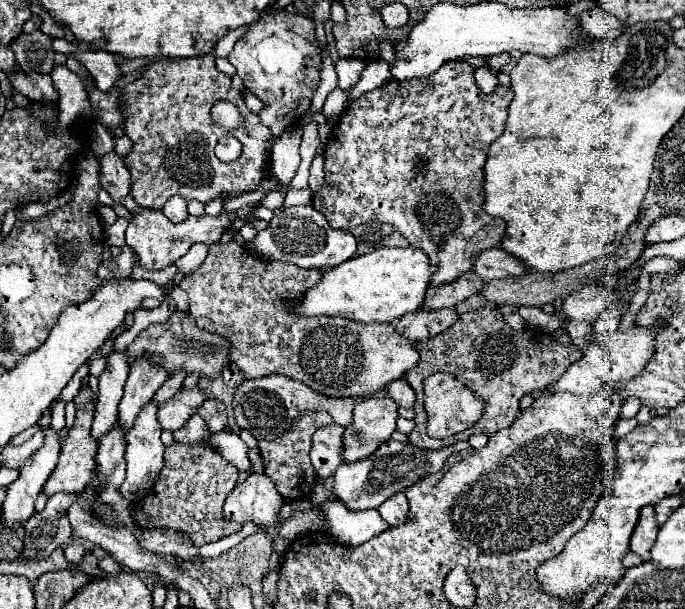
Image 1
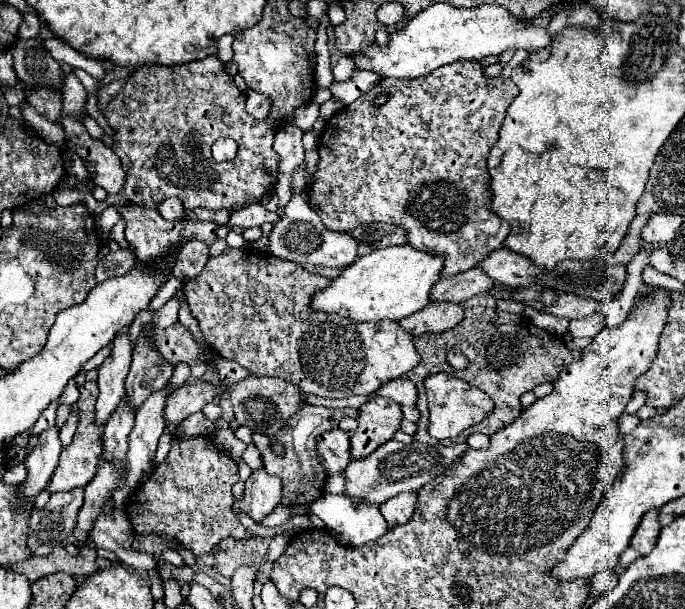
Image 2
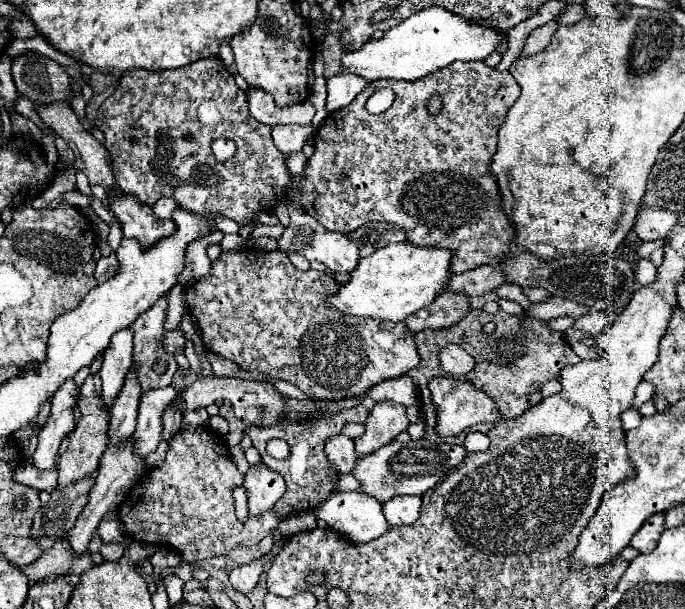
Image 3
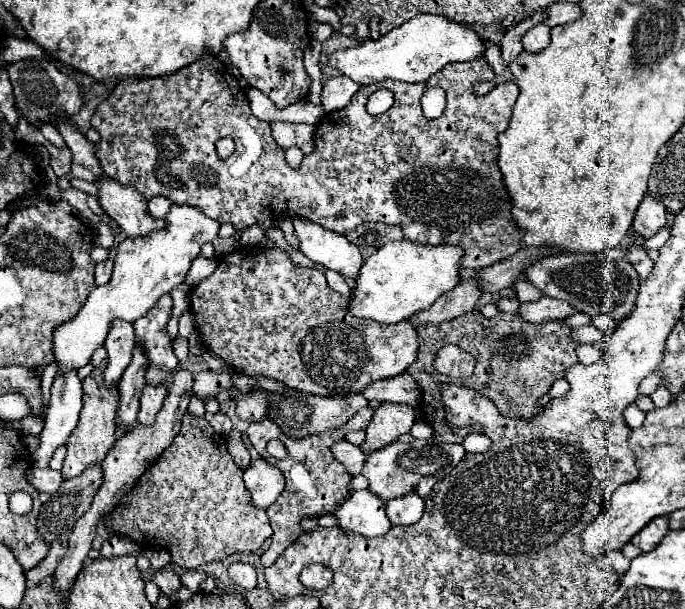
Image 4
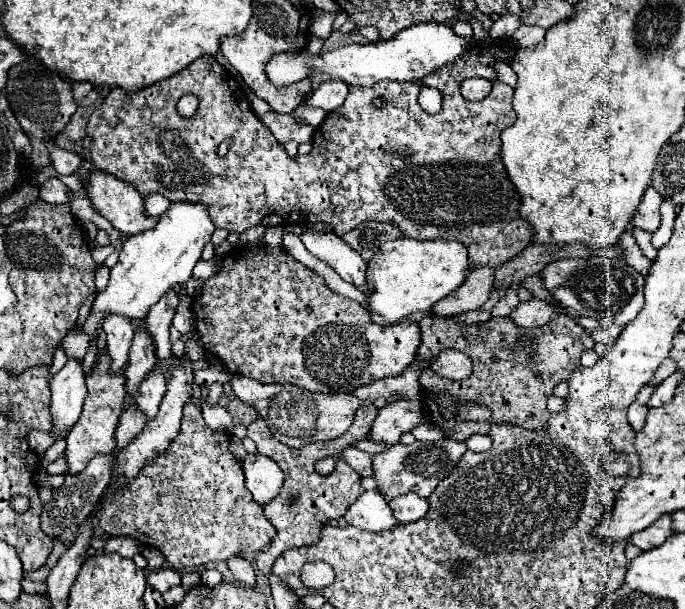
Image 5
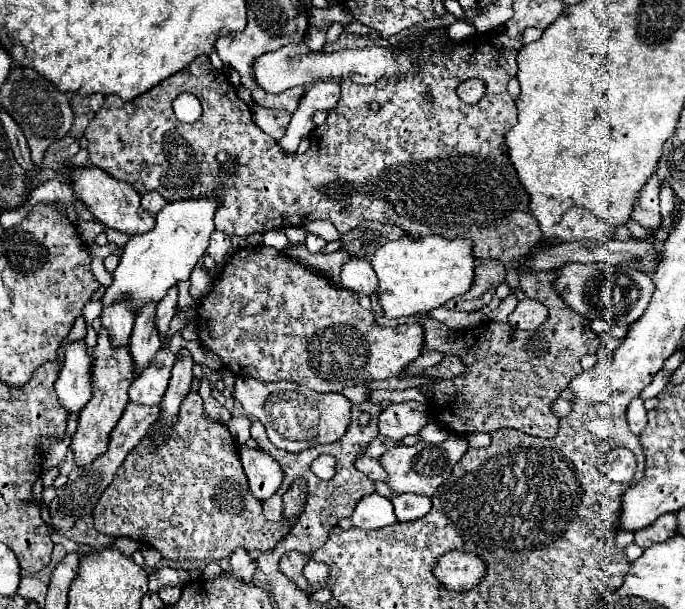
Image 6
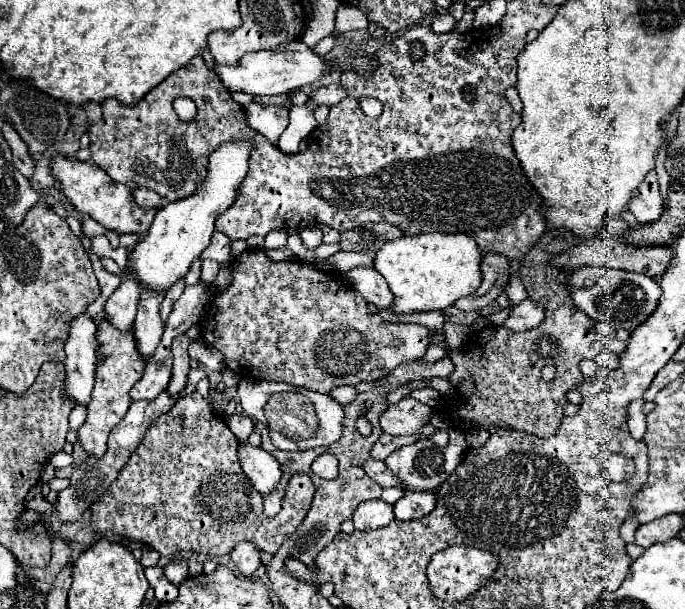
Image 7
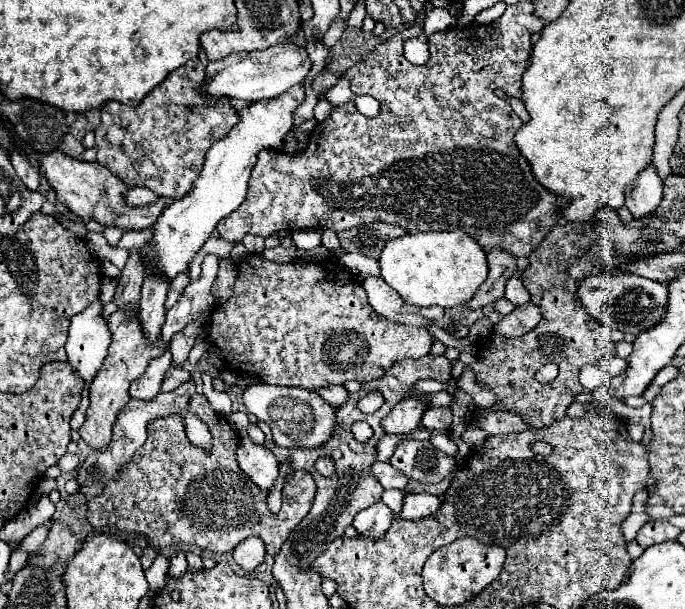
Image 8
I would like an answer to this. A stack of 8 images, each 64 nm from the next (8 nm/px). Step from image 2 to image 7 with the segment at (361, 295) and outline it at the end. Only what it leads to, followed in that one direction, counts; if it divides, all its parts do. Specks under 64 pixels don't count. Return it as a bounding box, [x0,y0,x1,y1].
[374,234,482,314]

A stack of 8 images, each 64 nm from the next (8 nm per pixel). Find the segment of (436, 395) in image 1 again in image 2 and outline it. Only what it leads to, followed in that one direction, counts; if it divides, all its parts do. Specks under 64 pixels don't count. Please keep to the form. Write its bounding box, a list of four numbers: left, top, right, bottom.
[426,374,494,439]

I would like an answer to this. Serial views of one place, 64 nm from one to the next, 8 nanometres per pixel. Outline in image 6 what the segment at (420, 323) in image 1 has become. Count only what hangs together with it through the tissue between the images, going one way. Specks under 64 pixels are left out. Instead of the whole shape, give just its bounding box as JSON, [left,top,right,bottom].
[444,260,506,312]

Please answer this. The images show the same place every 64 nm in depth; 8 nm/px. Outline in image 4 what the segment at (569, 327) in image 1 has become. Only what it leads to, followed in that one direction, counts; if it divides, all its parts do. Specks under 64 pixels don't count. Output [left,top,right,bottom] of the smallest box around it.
[592,316,616,335]

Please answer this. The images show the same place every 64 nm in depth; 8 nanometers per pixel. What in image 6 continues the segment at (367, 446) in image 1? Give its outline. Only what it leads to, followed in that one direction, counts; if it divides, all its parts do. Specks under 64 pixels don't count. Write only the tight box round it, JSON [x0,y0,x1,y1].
[380,402,432,440]

